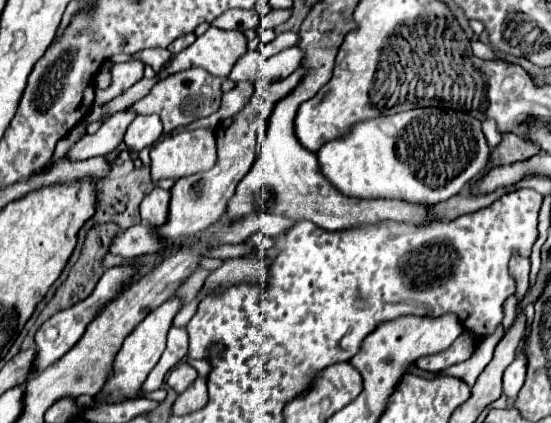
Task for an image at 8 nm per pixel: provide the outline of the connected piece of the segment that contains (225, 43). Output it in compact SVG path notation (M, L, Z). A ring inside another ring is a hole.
M208 27L208 31L200 35L188 49L174 55L172 63L164 71L160 71L160 77L166 79L172 73L180 73L192 67L202 67L214 77L228 77L234 63L246 51L248 39L244 37L244 33Z

